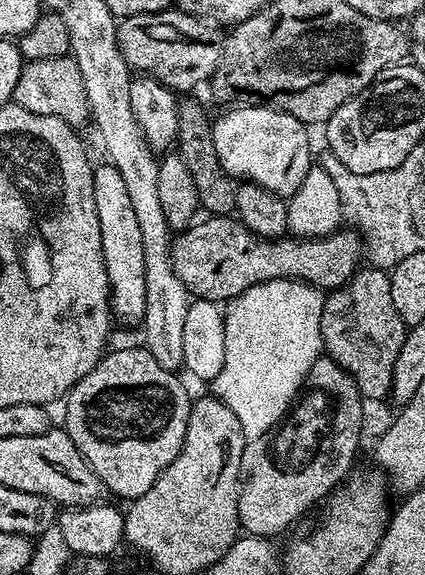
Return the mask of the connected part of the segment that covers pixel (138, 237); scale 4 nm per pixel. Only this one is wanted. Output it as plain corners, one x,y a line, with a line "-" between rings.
111,163
97,164
92,170
94,207
98,207
98,227
102,231
102,259
106,263
112,296
112,315
117,322
139,326
146,311
146,254
142,251
142,227
134,216
126,183

